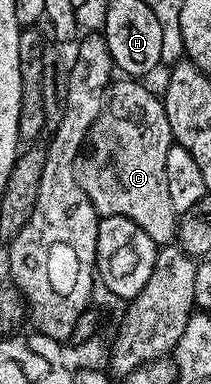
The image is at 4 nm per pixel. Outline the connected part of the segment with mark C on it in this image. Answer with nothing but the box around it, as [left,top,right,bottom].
[74,80,178,248]

